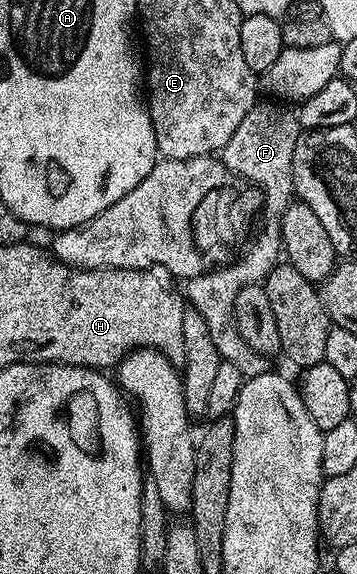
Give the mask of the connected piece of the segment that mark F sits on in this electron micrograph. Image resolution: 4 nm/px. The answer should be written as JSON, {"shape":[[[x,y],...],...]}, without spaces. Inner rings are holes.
{"shape":[[[259,101],[254,104],[248,117],[244,117],[244,121],[240,121],[240,129],[236,129],[236,133],[232,133],[232,141],[228,141],[228,145],[220,152],[221,161],[229,171],[257,186],[264,200],[266,228],[259,233],[258,239],[251,241],[250,248],[231,267],[222,265],[217,269],[206,271],[203,275],[189,280],[184,287],[184,295],[189,304],[202,314],[204,321],[208,321],[208,333],[211,334],[212,342],[215,343],[220,357],[225,362],[236,365],[236,369],[240,369],[240,373],[246,379],[267,374],[267,356],[256,353],[256,349],[252,349],[252,345],[248,345],[248,341],[244,341],[244,337],[240,337],[240,333],[236,329],[235,288],[231,286],[224,288],[223,291],[210,291],[210,283],[234,283],[233,285],[262,283],[266,274],[273,267],[278,266],[280,256],[284,251],[281,215],[286,212],[295,198],[292,157],[300,128],[297,114],[286,108],[289,106],[279,105],[274,101],[266,102],[270,103]]]}

